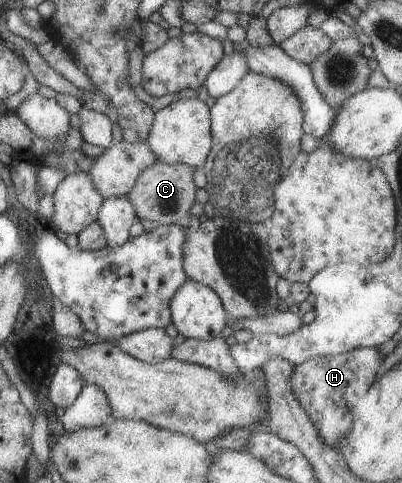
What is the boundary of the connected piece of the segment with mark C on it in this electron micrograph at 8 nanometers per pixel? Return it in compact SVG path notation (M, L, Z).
M151 163L137 177L131 191L125 195L133 205L133 213L140 221L149 221L153 226L184 222L194 204L196 187L193 185L195 169L181 164Z

